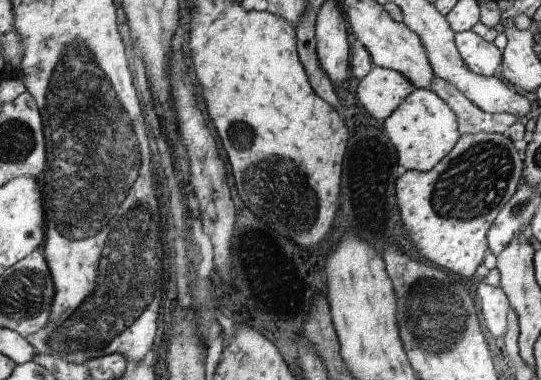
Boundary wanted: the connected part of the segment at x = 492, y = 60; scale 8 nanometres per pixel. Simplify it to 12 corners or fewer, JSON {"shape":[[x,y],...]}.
{"shape":[[472,29],[455,34],[465,65],[494,76],[501,51]]}

